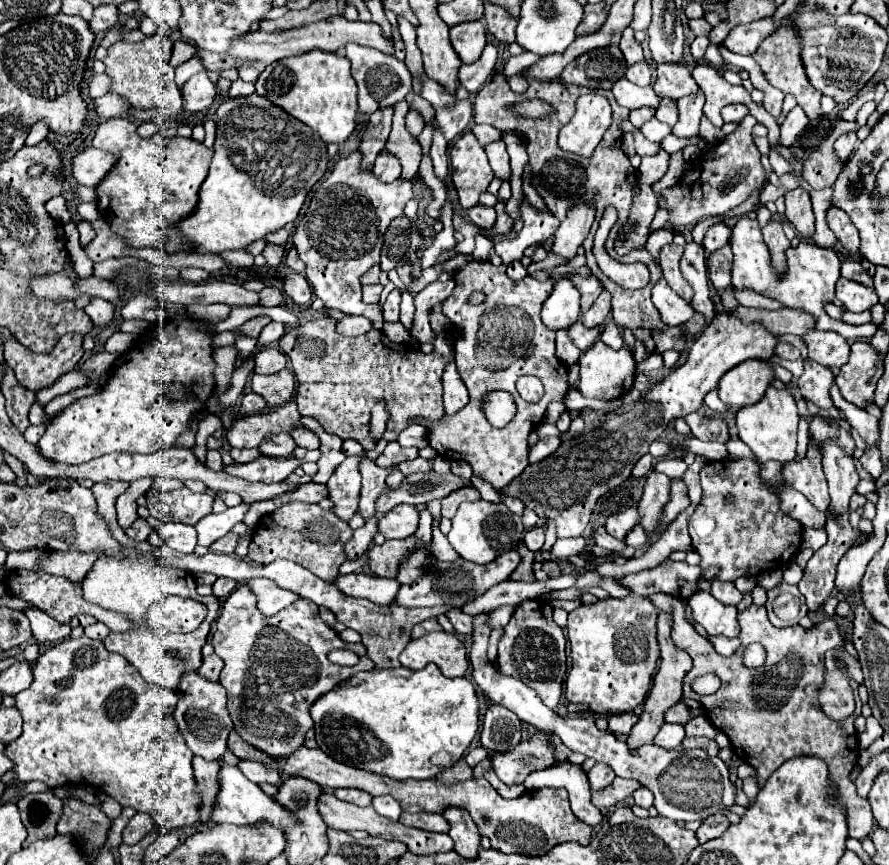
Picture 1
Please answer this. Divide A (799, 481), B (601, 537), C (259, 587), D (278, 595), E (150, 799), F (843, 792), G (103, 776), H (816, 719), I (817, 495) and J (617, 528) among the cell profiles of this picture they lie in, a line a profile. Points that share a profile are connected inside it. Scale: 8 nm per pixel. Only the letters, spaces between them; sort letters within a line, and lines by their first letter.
A I
B
C D
E G
F H
J

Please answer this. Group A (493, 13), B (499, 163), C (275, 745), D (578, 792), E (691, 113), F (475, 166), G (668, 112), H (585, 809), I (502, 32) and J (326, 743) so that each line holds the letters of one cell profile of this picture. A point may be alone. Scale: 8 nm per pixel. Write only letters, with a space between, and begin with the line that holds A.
A I
B
C
D H
E
F
G
J

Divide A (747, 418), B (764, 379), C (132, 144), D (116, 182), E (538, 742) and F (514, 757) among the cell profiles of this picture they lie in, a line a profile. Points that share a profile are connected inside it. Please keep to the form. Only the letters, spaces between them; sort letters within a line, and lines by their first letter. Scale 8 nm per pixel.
A
B
C D
E F

